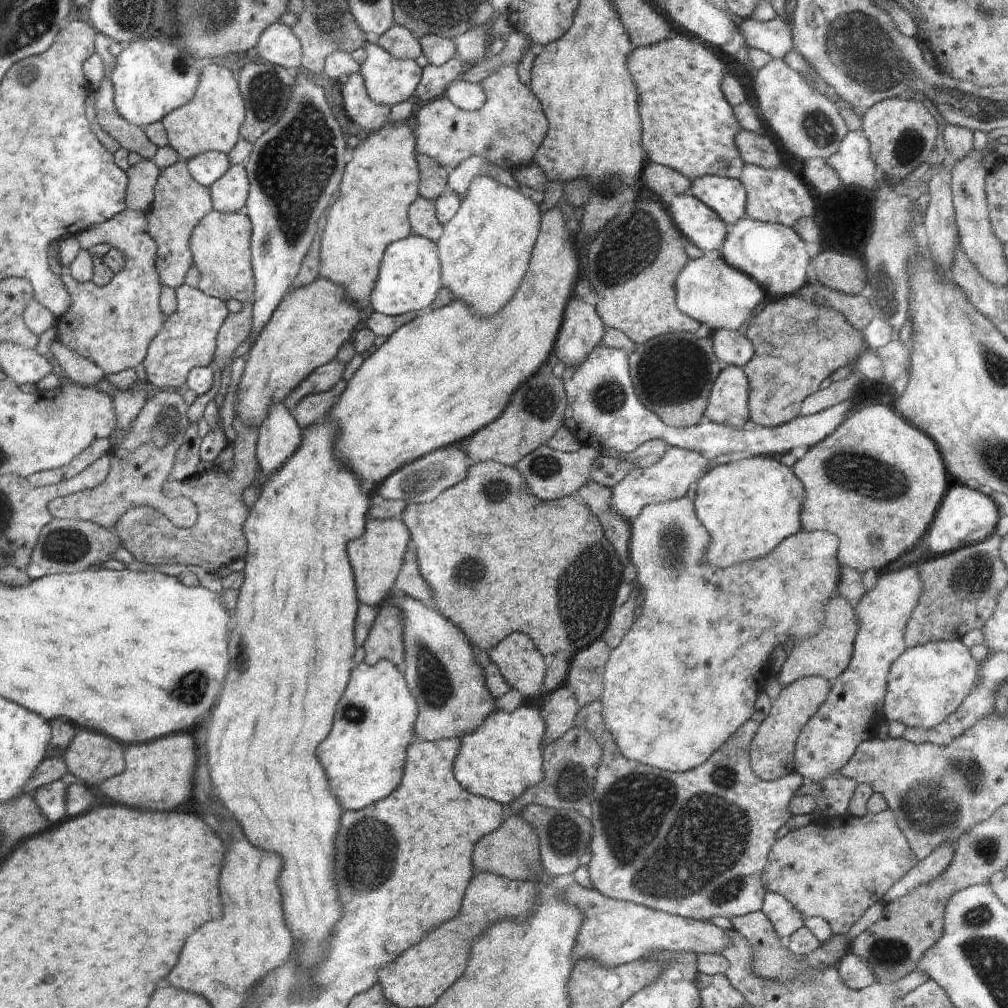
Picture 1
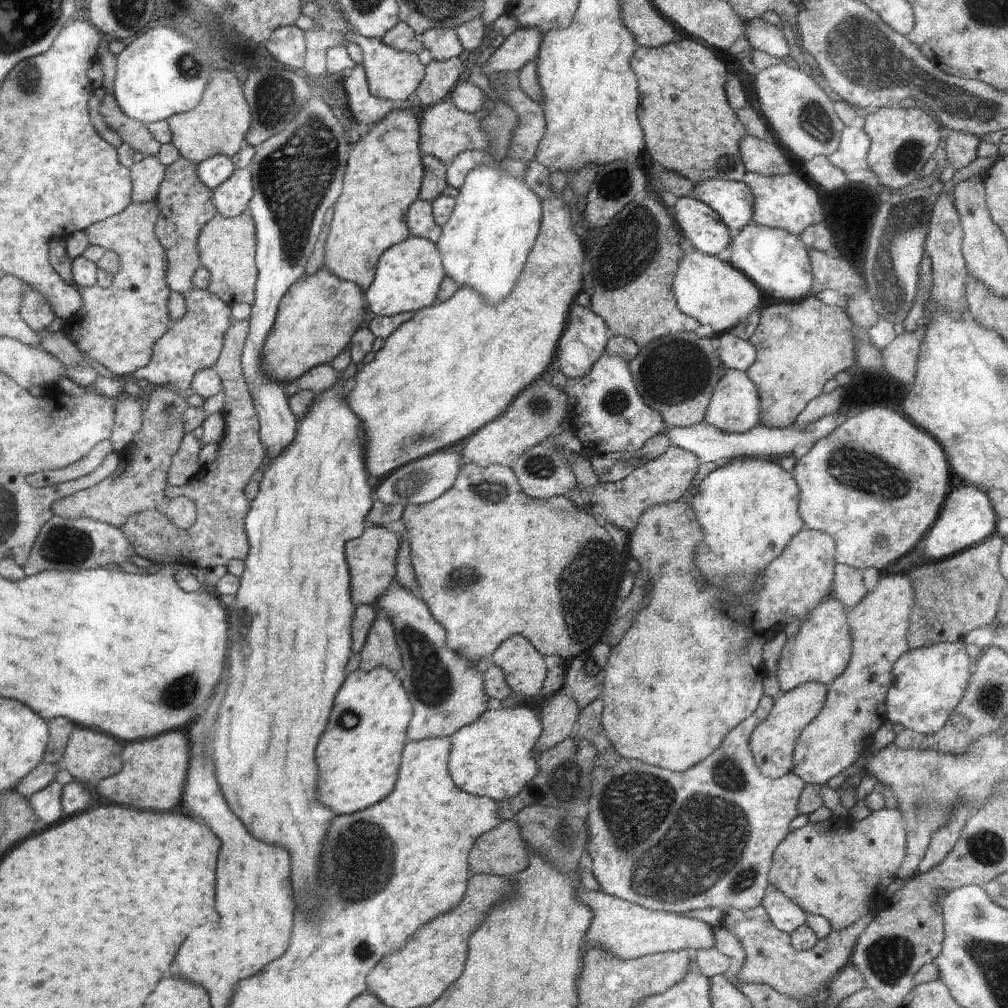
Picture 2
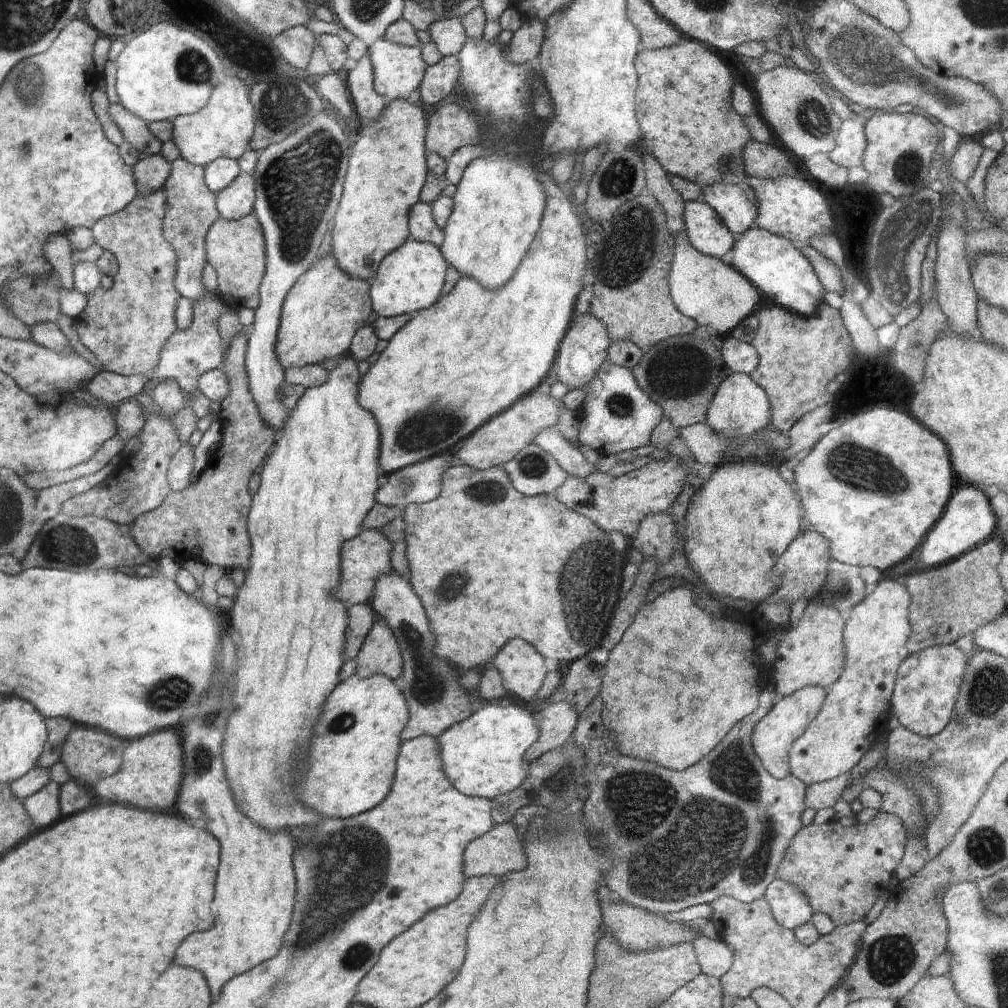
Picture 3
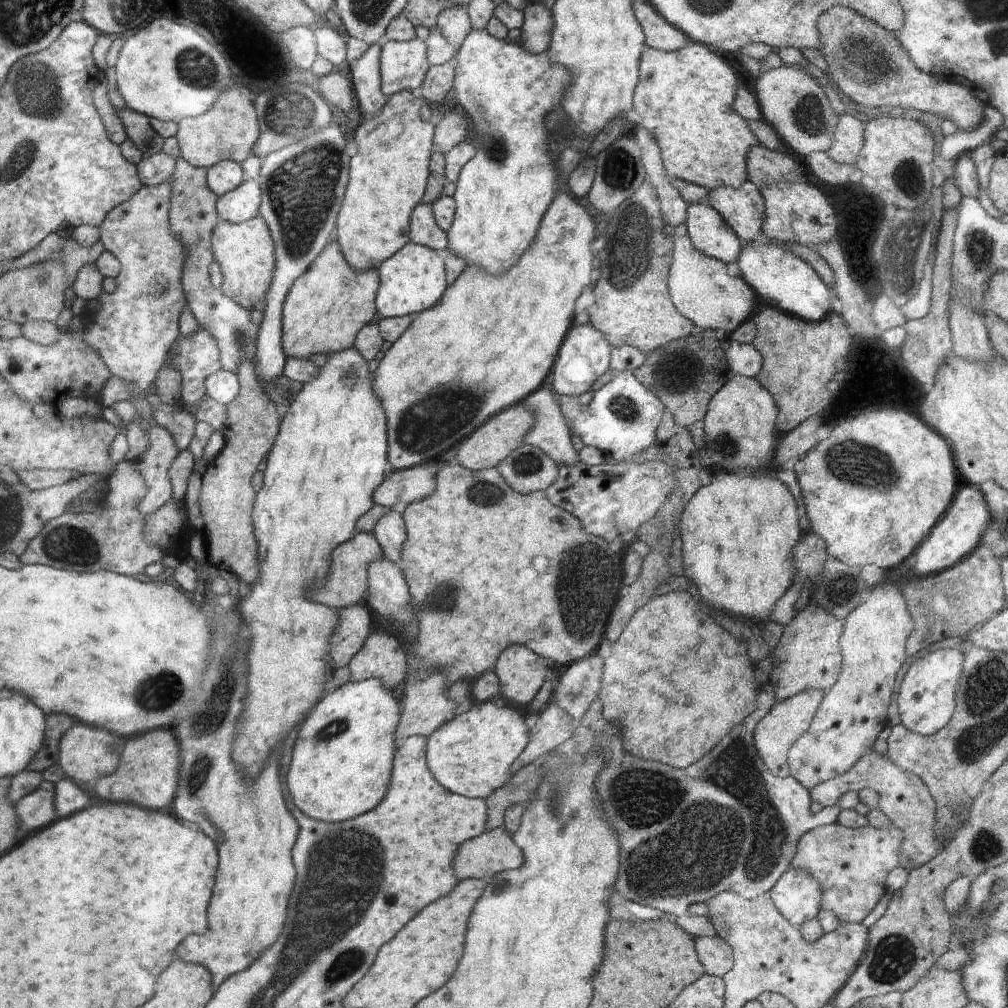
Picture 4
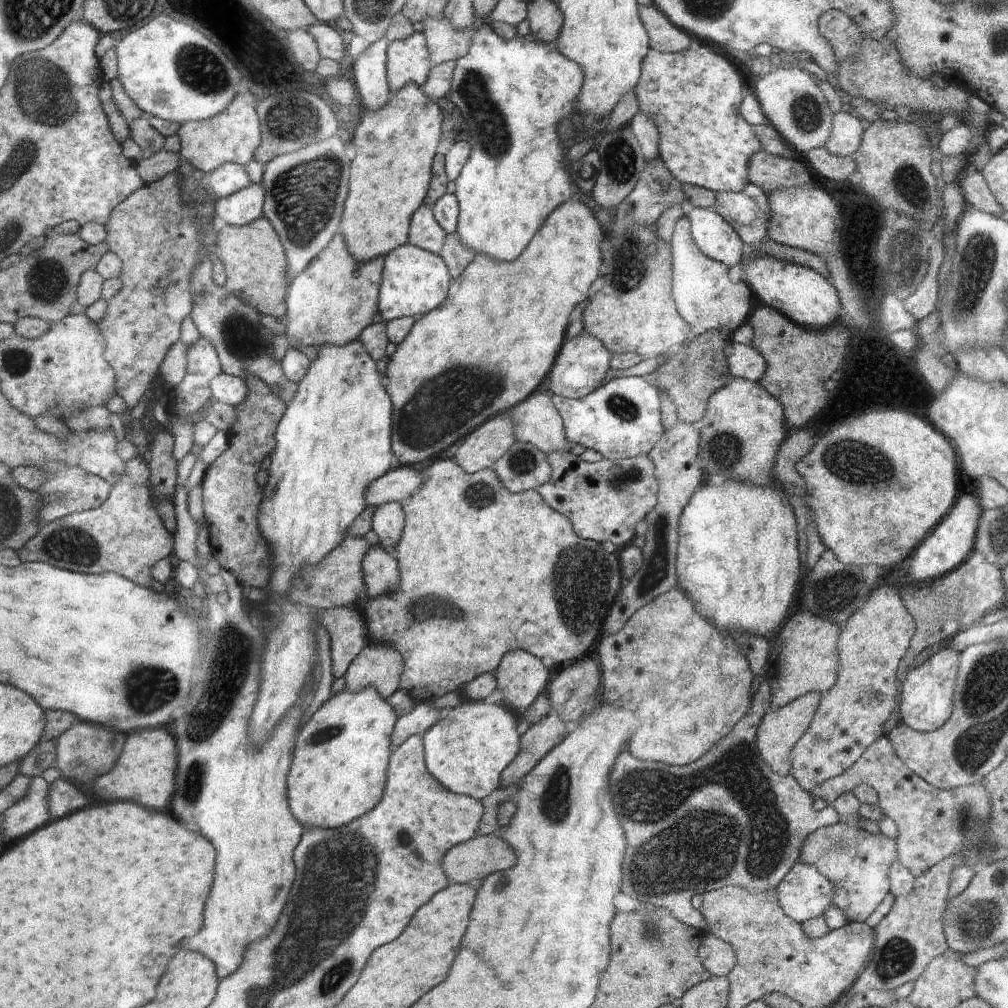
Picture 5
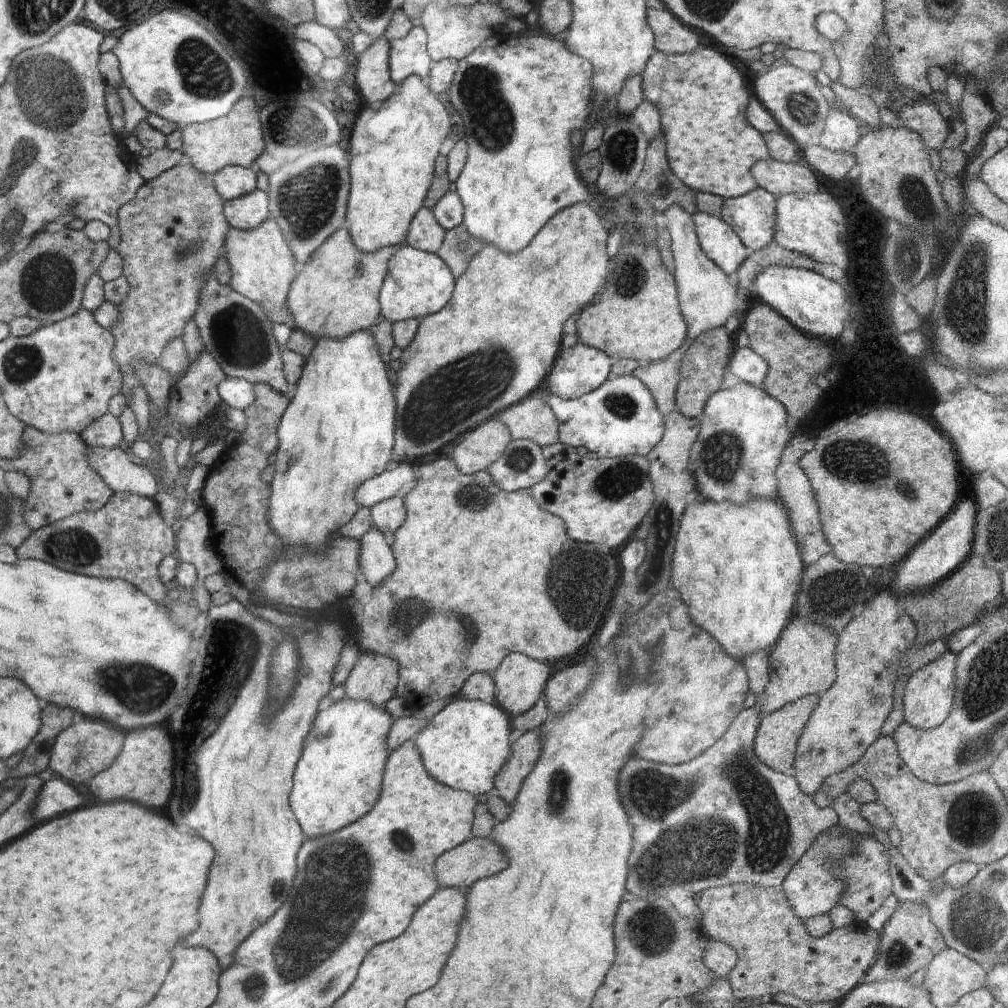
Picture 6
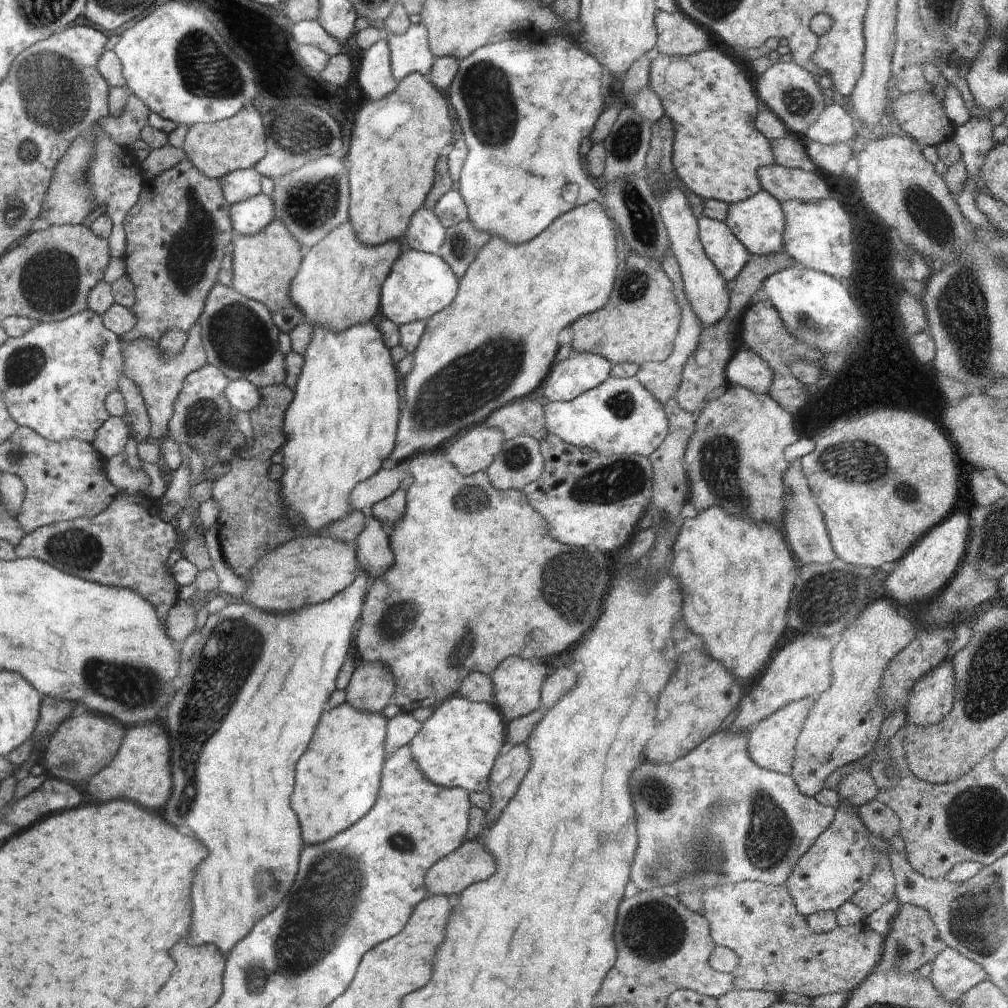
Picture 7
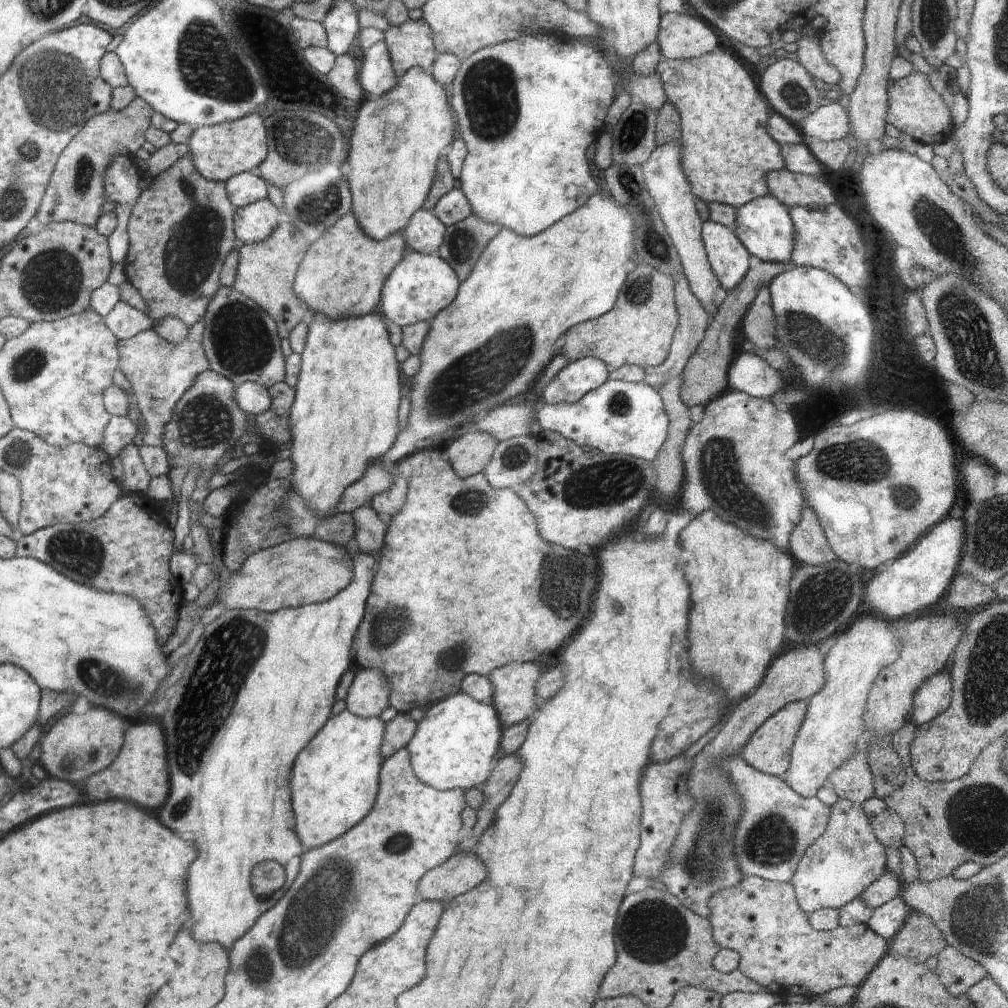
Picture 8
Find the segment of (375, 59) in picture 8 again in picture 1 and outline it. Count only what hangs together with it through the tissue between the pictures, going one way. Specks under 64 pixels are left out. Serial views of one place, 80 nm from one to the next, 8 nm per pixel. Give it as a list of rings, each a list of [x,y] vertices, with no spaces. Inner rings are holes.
[[[361,73],[342,80],[342,102],[348,118],[371,133],[381,131],[389,122],[392,107],[375,102],[365,87]]]

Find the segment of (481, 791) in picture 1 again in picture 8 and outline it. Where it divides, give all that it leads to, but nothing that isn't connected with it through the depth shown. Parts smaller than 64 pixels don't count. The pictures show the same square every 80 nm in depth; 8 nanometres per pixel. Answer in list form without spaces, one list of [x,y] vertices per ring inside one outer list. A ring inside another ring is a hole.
[[[458,692],[426,708],[426,716],[417,723],[417,732],[410,739],[407,747],[412,757],[413,771],[427,785],[443,791],[482,788],[491,774],[492,758],[500,748],[500,722],[490,704],[482,703],[466,693]]]

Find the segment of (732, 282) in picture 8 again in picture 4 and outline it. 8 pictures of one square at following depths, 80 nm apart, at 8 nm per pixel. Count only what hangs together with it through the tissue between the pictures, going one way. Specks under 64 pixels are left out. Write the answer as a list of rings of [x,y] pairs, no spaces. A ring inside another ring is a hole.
[[[704,202],[689,204],[684,223],[694,248],[707,257],[726,264],[738,258],[743,243],[715,208]]]

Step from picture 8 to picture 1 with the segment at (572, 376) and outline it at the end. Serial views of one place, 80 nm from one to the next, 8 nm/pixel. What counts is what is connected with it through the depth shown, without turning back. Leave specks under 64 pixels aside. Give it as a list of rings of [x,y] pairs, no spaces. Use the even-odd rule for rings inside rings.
[[[572,295],[566,303],[554,341],[553,349],[558,360],[574,370],[601,342],[605,329],[595,306],[586,303],[582,297]]]

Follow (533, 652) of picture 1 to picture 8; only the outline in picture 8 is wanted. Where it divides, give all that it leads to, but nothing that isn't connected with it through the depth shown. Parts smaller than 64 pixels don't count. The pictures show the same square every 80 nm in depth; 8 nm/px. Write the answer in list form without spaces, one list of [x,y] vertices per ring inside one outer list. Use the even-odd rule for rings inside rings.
[[[537,662],[508,663],[490,676],[493,703],[507,726],[530,720],[537,714],[540,700],[537,682],[542,676]]]

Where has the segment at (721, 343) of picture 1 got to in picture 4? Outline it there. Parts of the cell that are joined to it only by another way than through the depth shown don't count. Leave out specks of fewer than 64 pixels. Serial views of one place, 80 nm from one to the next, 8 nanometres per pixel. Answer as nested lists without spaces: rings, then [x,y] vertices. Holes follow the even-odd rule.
[[[724,339],[725,357],[729,368],[736,375],[754,377],[761,369],[762,355],[752,346],[752,344],[739,343],[738,341]]]

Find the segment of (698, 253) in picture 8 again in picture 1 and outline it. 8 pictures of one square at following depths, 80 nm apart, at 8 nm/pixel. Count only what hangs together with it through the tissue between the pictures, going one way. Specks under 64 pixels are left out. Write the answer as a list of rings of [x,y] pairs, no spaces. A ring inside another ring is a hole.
[[[706,256],[690,259],[674,284],[674,300],[678,310],[701,324],[707,324],[712,331],[737,331],[750,318],[762,298],[764,290],[761,286],[746,273],[731,267],[722,256],[714,260]]]

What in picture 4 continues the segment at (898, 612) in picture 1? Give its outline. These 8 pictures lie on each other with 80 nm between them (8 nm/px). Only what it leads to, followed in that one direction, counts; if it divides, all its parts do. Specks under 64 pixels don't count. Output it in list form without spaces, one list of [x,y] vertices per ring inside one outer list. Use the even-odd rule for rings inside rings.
[[[877,583],[869,589],[867,599],[859,604],[846,618],[839,638],[842,670],[837,681],[824,693],[824,698],[810,723],[809,729],[789,748],[787,761],[789,776],[810,790],[817,784],[829,781],[850,770],[866,753],[872,752],[878,734],[888,723],[888,706],[892,702],[892,690],[896,686],[896,674],[907,654],[905,646],[914,630],[909,607],[900,586]]]

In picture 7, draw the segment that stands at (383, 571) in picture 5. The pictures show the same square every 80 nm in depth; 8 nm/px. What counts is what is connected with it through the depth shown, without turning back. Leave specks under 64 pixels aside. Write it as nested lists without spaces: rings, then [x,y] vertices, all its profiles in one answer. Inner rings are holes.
[[[367,518],[365,529],[355,539],[358,560],[361,561],[363,570],[372,577],[379,577],[394,564],[395,556],[389,537],[378,519]]]

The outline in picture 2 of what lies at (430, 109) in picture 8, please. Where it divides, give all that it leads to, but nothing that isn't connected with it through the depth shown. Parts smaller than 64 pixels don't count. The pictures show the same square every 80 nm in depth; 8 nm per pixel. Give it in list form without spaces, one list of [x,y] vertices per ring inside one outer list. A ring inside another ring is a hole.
[[[390,111],[358,140],[350,154],[350,172],[346,172],[346,196],[336,208],[332,232],[325,240],[324,266],[335,277],[360,285],[362,292],[372,286],[384,251],[409,238],[408,210],[420,198],[424,176],[418,148],[420,128],[410,111]]]

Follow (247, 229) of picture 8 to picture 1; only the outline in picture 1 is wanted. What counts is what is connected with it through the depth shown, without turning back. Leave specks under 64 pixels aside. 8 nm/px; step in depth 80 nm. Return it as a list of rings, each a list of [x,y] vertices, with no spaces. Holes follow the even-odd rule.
[[[246,161],[230,165],[220,180],[209,186],[212,193],[213,210],[233,213],[248,202],[249,175]]]

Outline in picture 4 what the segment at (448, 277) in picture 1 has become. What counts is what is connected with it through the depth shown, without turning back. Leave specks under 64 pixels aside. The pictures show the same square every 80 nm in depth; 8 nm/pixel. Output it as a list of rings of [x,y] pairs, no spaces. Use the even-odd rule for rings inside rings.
[[[474,28],[460,45],[456,54],[456,82],[453,84],[457,104],[464,109],[473,125],[476,154],[462,167],[456,180],[453,199],[456,212],[448,229],[448,250],[463,258],[468,265],[477,265],[491,275],[507,273],[524,254],[536,236],[538,224],[549,204],[558,196],[558,164],[549,154],[546,116],[570,88],[570,68],[554,64],[548,52],[532,53],[524,44],[498,40],[485,28]]]

